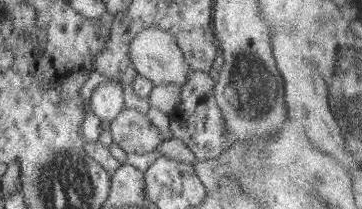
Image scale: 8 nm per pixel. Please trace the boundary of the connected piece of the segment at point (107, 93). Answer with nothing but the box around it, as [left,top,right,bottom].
[91,82,125,122]

